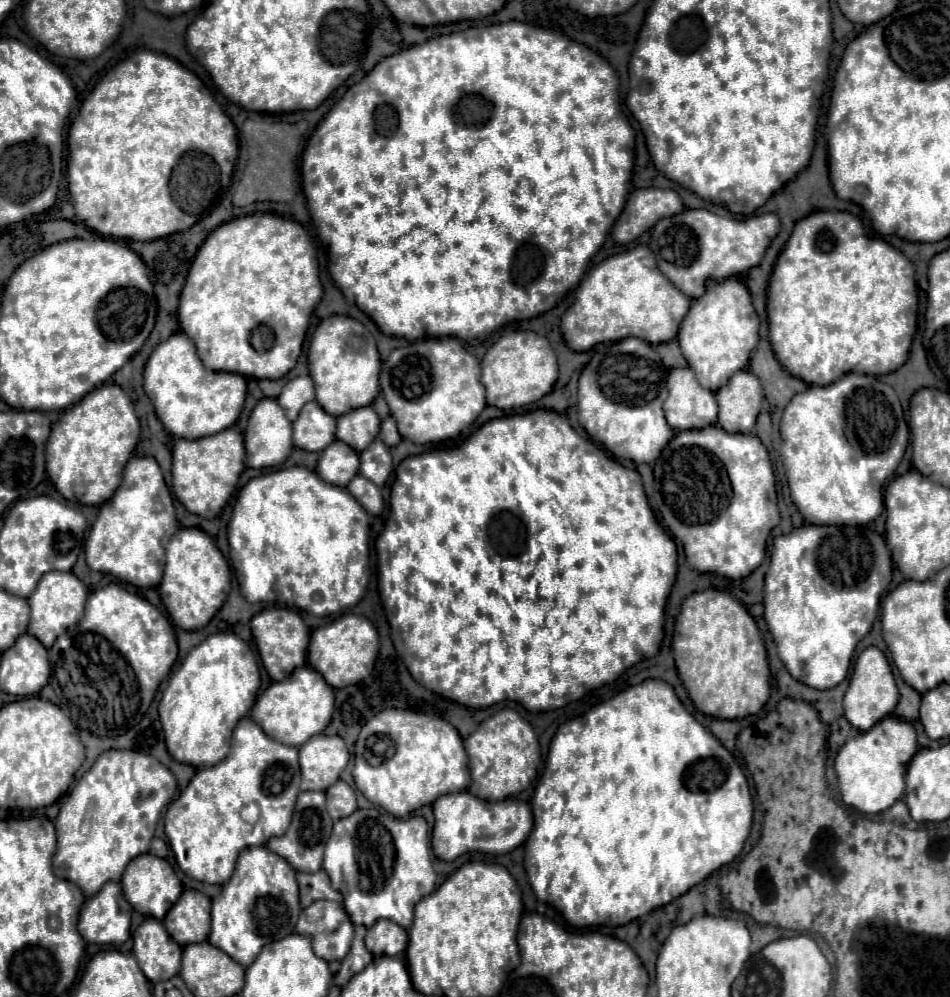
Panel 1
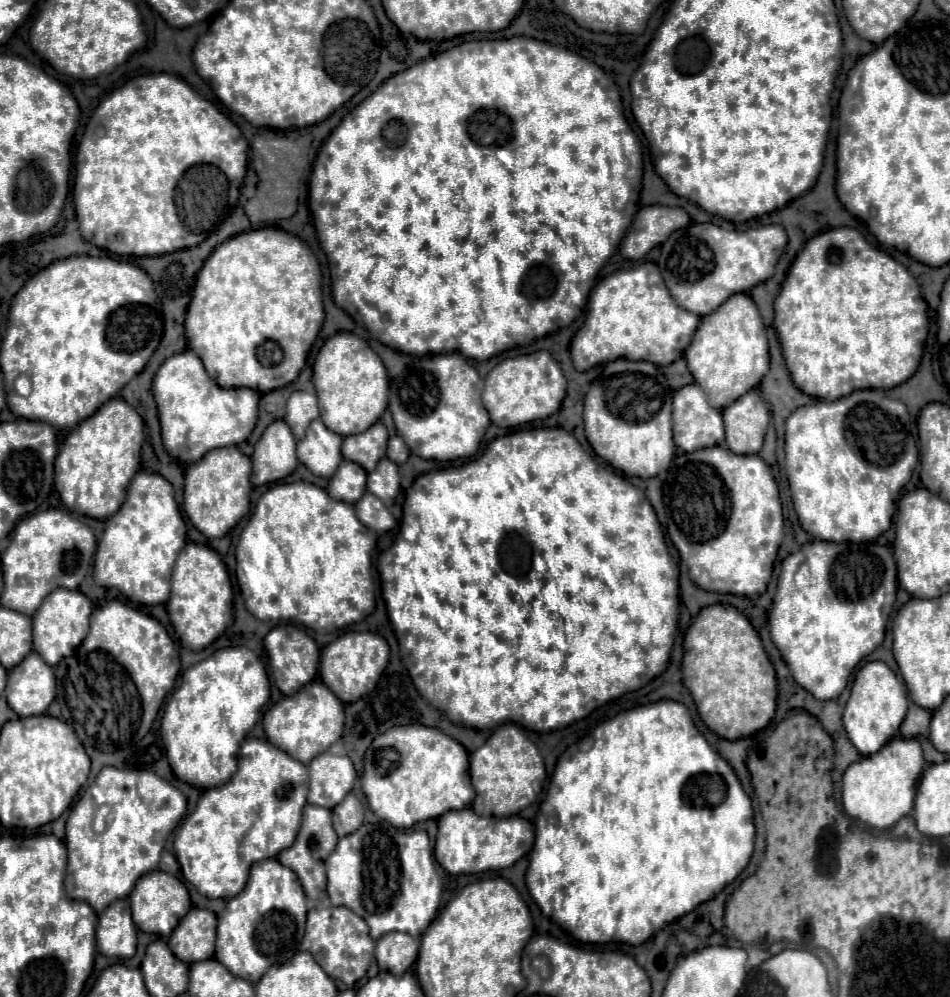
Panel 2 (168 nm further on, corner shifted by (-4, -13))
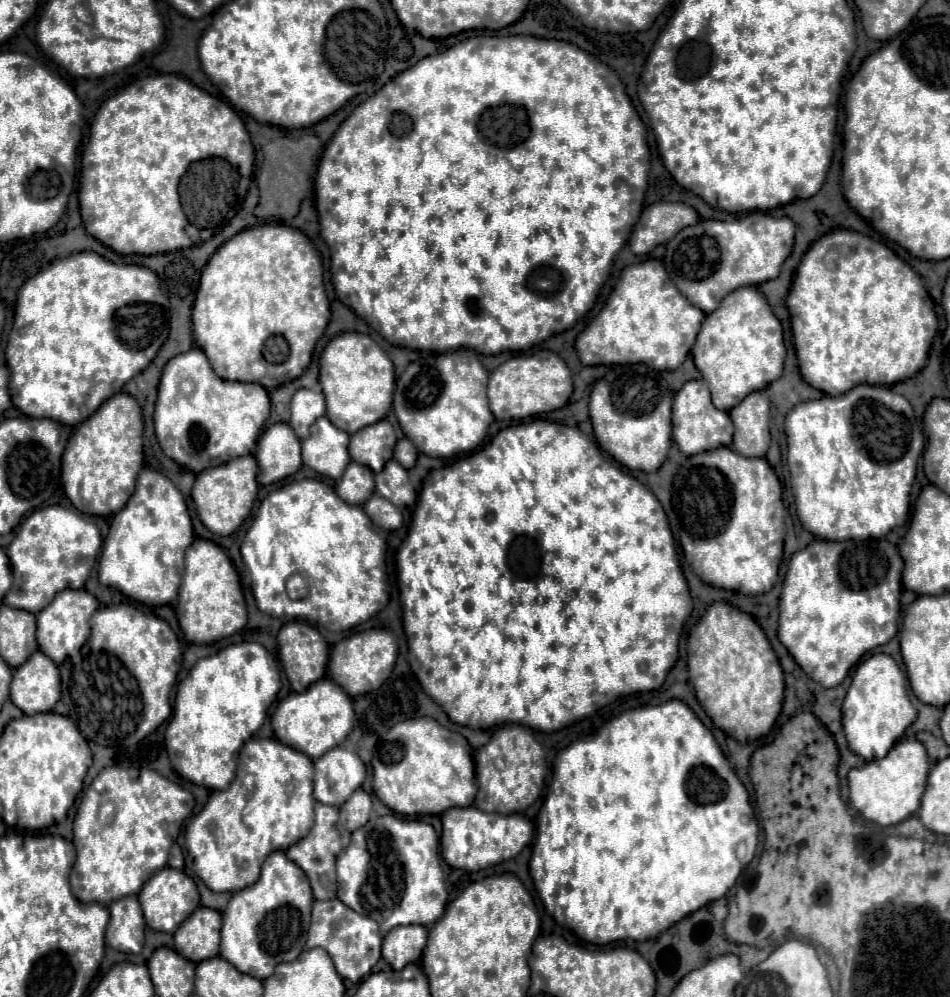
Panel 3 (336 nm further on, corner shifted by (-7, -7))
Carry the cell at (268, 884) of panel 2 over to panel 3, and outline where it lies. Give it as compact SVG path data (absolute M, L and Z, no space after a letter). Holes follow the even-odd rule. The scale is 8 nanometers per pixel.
M283 850L273 852L261 868L261 878L239 892L233 894L229 904L222 912L222 928L219 955L229 964L233 964L239 972L255 976L257 980L265 980L273 974L273 968L281 962L295 960L305 950L309 920L311 920L311 906L313 906L313 892L309 888L309 880L297 864L293 864Z

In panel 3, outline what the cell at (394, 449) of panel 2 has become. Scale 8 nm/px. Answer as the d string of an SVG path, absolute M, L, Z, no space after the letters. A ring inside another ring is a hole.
M399 440L397 446L395 446L395 460L403 466L403 468L413 468L415 466L415 460L417 460L417 448L407 440Z

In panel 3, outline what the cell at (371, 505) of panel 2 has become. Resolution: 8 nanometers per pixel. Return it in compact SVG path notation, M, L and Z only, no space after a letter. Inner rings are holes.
M373 494L367 502L365 502L365 512L369 512L369 518L373 520L375 526L383 528L383 530L397 530L403 524L403 516L401 510L391 504L389 500Z

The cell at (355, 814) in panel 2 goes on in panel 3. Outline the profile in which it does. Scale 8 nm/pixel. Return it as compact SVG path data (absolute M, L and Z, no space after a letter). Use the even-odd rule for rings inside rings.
M363 790L353 792L353 796L341 806L341 822L349 832L355 832L357 828L365 826L371 812L371 796Z

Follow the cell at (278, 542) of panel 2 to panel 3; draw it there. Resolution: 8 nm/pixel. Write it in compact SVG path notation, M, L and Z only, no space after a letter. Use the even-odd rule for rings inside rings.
M305 478L301 482L289 482L285 486L281 486L279 490L271 492L259 506L257 510L257 516L251 524L251 528L247 530L247 536L243 540L243 546L241 546L241 556L243 556L243 562L247 566L247 578L249 578L249 584L251 584L251 590L253 590L253 596L255 596L255 602L259 606L261 612L265 614L271 614L271 616L291 616L291 618L305 618L309 622L315 622L315 624L323 624L325 628L333 628L333 630L349 630L365 620L369 620L373 614L377 614L379 610L383 610L389 602L389 584L387 584L387 564L385 564L385 554L387 554L387 542L381 534L377 534L377 530L373 528L373 522L369 520L369 516L365 514L365 510L361 506L353 506L353 504L347 504L343 502L335 490L331 486L327 486L325 482L321 480L315 480L315 478ZM293 574L299 574L303 576L307 582L309 582L309 596L305 600L291 600L285 592L285 582L289 576Z

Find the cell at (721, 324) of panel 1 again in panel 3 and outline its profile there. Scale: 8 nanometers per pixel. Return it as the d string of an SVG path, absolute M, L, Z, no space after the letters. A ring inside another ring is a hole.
M755 286L737 288L725 296L715 312L705 316L691 354L703 380L709 384L713 406L727 412L733 404L749 396L749 392L763 390L783 374L787 354L783 326L761 290Z

